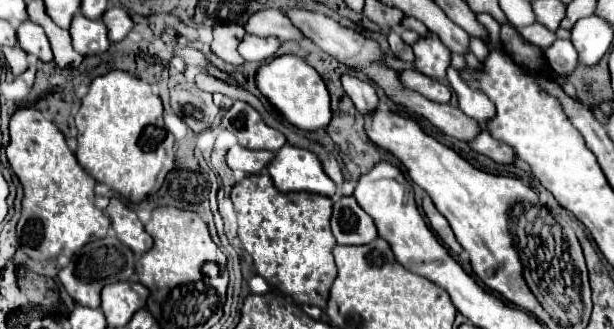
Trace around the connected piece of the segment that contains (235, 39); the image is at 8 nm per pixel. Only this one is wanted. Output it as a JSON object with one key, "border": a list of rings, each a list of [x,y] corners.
{"border":[[[230,23],[230,25],[222,25],[222,27],[214,27],[214,41],[212,41],[212,51],[224,59],[226,63],[232,65],[242,65],[244,59],[238,53],[238,45],[244,39],[246,29],[242,25]]]}

